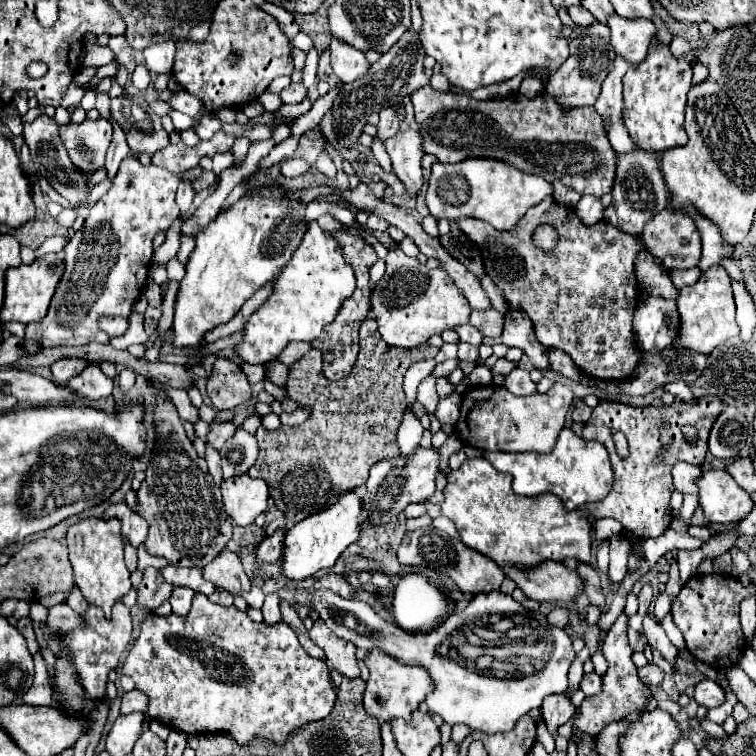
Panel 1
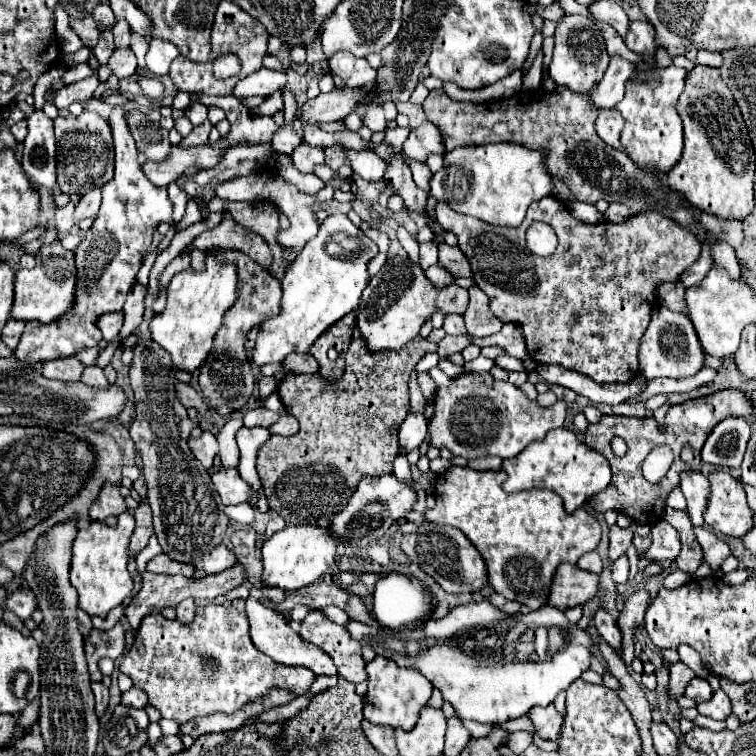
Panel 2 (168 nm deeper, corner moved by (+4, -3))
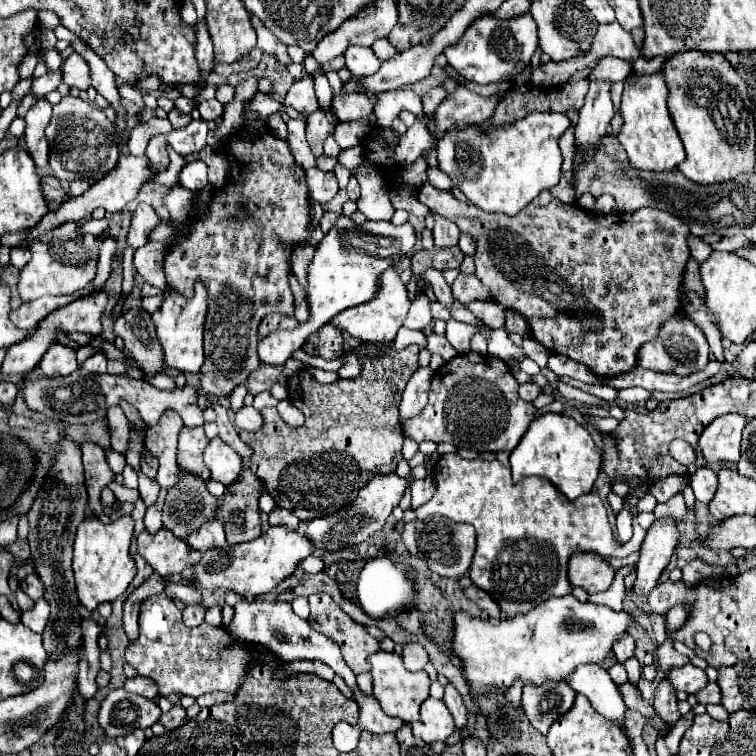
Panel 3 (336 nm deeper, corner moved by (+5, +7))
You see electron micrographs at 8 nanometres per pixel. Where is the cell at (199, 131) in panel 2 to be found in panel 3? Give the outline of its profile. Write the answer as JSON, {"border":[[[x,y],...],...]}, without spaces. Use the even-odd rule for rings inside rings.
{"border":[[[152,117],[149,121],[140,121],[139,124],[129,133],[126,147],[130,154],[143,156],[151,137],[157,134],[167,134],[173,130],[170,121]]]}

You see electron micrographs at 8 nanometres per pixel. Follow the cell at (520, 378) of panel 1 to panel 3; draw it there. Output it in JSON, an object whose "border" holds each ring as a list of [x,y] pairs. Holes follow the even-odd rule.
{"border":[[[524,383],[524,385],[520,385],[520,397],[524,399],[524,401],[534,401],[538,395],[540,395],[540,387],[538,385],[534,385],[534,383]]]}

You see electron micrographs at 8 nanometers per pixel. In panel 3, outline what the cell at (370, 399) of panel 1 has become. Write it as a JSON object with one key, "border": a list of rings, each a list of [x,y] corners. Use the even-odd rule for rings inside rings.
{"border":[[[392,343],[376,345],[376,355],[366,355],[360,359],[362,373],[354,379],[340,379],[336,383],[318,383],[306,369],[296,371],[288,381],[288,399],[306,415],[306,423],[298,429],[288,427],[280,415],[272,409],[264,409],[264,427],[256,433],[240,431],[240,439],[252,449],[252,473],[260,477],[268,493],[278,507],[292,511],[300,521],[310,521],[336,513],[338,509],[350,505],[360,487],[376,473],[394,473],[398,461],[402,459],[402,427],[398,423],[398,407],[404,387],[412,373],[418,369],[418,347],[408,345],[404,349],[394,349]]]}

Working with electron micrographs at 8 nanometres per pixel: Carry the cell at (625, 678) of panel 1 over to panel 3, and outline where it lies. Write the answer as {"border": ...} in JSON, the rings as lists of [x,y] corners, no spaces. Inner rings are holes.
{"border":[[[672,519],[654,521],[640,547],[640,559],[636,571],[638,577],[632,587],[636,595],[646,597],[656,587],[660,573],[664,571],[664,567],[672,557],[676,541],[678,541],[678,529]]]}

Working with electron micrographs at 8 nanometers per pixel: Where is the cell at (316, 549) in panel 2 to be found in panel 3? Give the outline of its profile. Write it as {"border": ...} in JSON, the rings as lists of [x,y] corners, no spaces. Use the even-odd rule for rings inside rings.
{"border":[[[276,525],[256,537],[256,541],[248,541],[244,545],[228,549],[210,549],[208,553],[202,553],[200,563],[194,567],[194,581],[208,591],[224,587],[228,591],[240,593],[246,599],[254,599],[272,591],[280,581],[294,575],[298,565],[308,555],[312,555],[312,541],[308,541],[304,533],[292,531],[284,525]]]}

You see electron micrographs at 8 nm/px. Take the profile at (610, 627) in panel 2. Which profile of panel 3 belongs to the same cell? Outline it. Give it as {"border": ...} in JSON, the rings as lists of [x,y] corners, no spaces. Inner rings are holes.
{"border":[[[624,633],[624,637],[620,637],[616,645],[612,645],[612,653],[616,655],[618,663],[624,663],[628,657],[634,655],[634,639],[628,633]]]}

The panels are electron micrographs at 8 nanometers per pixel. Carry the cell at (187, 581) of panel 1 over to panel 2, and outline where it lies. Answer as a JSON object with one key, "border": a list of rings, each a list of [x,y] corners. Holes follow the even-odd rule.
{"border":[[[165,553],[157,555],[155,559],[151,559],[151,561],[147,563],[147,571],[167,573],[167,575],[185,575],[187,579],[199,579],[199,577],[203,577],[203,573],[197,571],[193,565],[173,561],[173,559],[169,559]]]}

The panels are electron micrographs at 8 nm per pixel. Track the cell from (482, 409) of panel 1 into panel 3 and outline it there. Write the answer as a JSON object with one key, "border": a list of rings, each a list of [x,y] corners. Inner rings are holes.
{"border":[[[464,353],[456,355],[434,373],[428,405],[418,417],[408,421],[406,435],[416,443],[448,441],[460,449],[478,453],[512,451],[536,417],[536,411],[534,403],[520,399],[518,381],[504,361],[492,355]]]}

